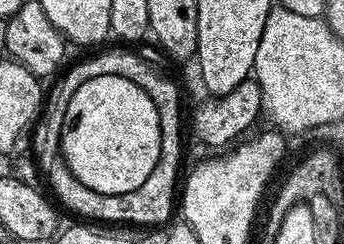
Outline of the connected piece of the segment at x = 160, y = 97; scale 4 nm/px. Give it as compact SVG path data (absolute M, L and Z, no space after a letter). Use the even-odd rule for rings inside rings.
M117 46L121 48L113 48L110 52L101 52L98 56L93 56L90 60L81 60L53 89L48 89L47 95L43 100L43 107L31 128L31 143L33 145L33 156L37 159L38 169L44 165L52 165L59 159L59 149L61 147L61 127L65 124L65 111L67 110L67 102L71 102L71 94L75 94L75 90L79 90L79 86L83 86L83 82L91 82L91 78L99 78L103 74L115 74L123 78L131 78L131 82L135 82L143 90L147 90L147 94L155 102L155 110L159 114L159 126L161 127L161 149L159 150L159 162L155 162L155 170L151 177L151 186L136 188L122 196L104 196L95 190L91 190L87 186L81 188L81 196L85 196L85 200L93 200L93 212L105 212L104 218L100 221L105 226L117 226L113 224L149 224L145 226L165 226L170 223L169 215L175 212L175 197L179 192L179 177L181 172L181 92L177 89L177 84L169 76L164 76L161 72L156 72L147 61L141 56L136 56L133 50L125 46Z

